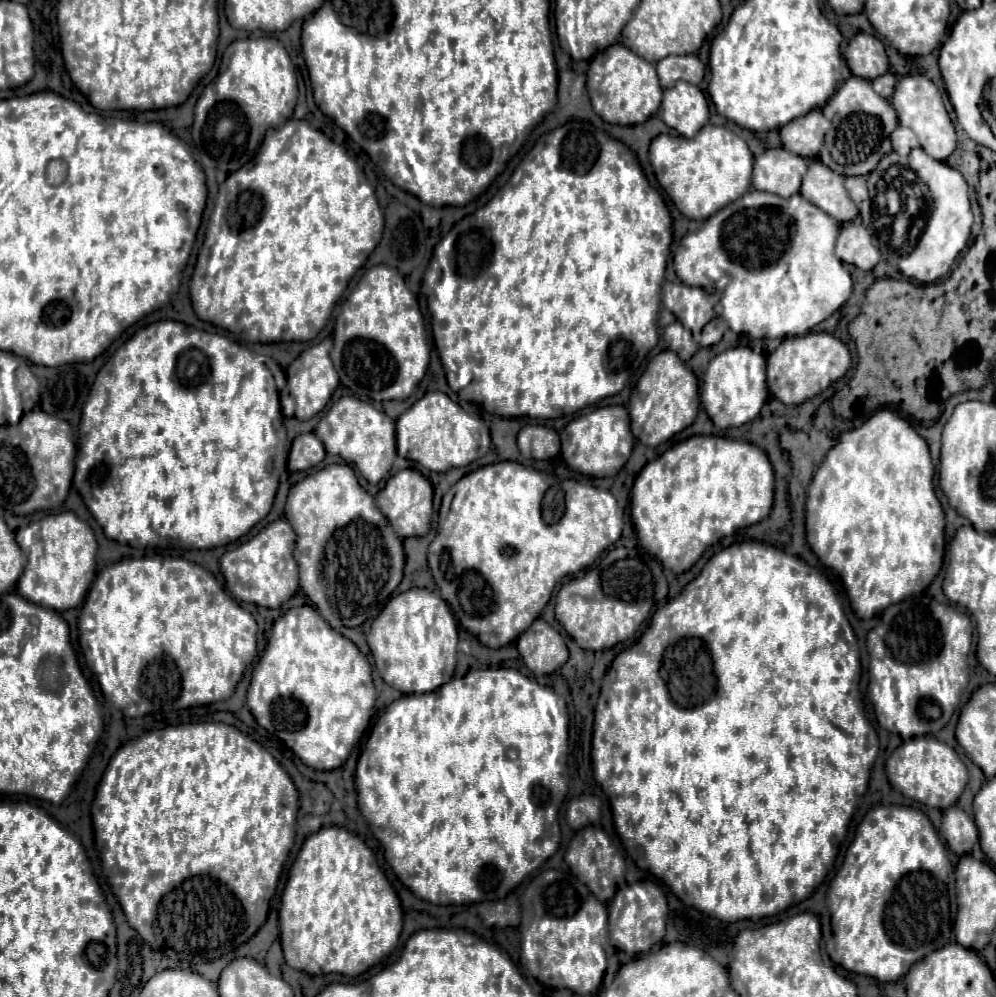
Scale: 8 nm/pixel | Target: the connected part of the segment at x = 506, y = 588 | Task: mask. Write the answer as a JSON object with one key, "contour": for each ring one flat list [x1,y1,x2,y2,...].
{"contour":[[498,462,498,464,488,464,482,466,470,474,466,474,460,482,454,485,456,489,453,500,451,502,449,513,438,522,436,538,432,540,430,548,428,548,428,566,430,572,434,576,434,582,442,594,442,598,450,604,454,616,458,618,460,626,464,626,466,630,470,630,484,646,488,648,502,648,510,642,514,642,544,610,544,606,548,604,554,586,568,574,576,574,588,568,594,563,596,556,606,550,610,544,614,544,620,534,622,534,622,518,624,512,622,508,616,504,616,498,608,492,608,490,600,490,591,484,580,483,577,480,560,480,556,476,538,472,538,470,528,466,522,466,518,462]]}

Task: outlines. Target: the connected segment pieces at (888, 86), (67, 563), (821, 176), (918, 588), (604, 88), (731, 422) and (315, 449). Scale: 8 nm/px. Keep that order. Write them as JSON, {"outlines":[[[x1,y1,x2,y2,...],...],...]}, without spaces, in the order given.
{"outlines":[[[886,72,886,74,882,74,882,76,872,80,874,90,886,100,890,100,890,96,894,94,894,84,896,84,896,76,892,72]],[[72,512,50,514,38,522,18,528,16,542,28,558,28,564,18,580,20,596,58,612,82,606,96,574,96,538,86,522]],[[818,160,810,162,800,194,838,222,852,222,858,216,858,206,850,200,844,188,844,178,830,172,830,168]],[[880,410,872,418,868,418,862,426,842,432,836,446,830,448,824,462,816,470,816,474,808,486,808,498,806,498,806,542,814,552,822,552,822,554,816,554,822,560,822,564,826,564,828,568,832,568,840,574,851,607,854,608,858,618,872,618,886,610,890,604,896,604,908,596,923,593,928,588,928,584,936,578,936,574,940,572,946,545,944,531,946,522,942,506,934,492,932,476,934,476,934,464,932,464,926,440,922,436,918,436,914,432,914,428,898,412,892,412,892,410]],[[612,44,592,58,587,73,586,90,596,114,600,114,610,124,622,126,646,122,658,110,662,100,662,88,654,64,646,62,642,56,634,54,622,44]],[[730,348,710,360,699,386,700,400,708,418,718,428,734,428,752,422,768,398,766,358,750,348]],[[310,432,310,434,300,434,294,438,290,456,288,456,288,470,298,472,298,470,308,470,324,460,324,444]]]}

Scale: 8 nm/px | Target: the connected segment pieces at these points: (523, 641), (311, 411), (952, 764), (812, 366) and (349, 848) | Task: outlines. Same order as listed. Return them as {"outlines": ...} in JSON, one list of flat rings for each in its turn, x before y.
{"outlines":[[[542,618,518,638,518,652,534,674,552,674,568,660,568,648,562,636]],[[326,338,316,346,306,348,288,368,286,368,287,386,280,386,280,404,282,404,282,412,288,418,298,418,298,420,310,420,312,416,316,416,326,402,330,400,332,392,338,386,338,372,334,372,332,360,330,360,330,348,332,348,332,340]],[[918,736,912,738,910,742,900,744,886,760,886,776,892,788,902,792,904,796,922,802,924,806,940,810,954,806,968,782,968,770,954,752,954,748,930,736]],[[810,332,806,336,784,338,782,344,768,356,768,388,772,396,784,404,802,404,842,378,850,364,852,360,848,348,832,334]],[[328,826,308,836,298,852,286,888,282,892,280,908,280,942,286,964,310,976,344,974,358,976,372,968,382,956,392,952,402,930,402,908,390,882,376,864,372,850,346,828]]]}

